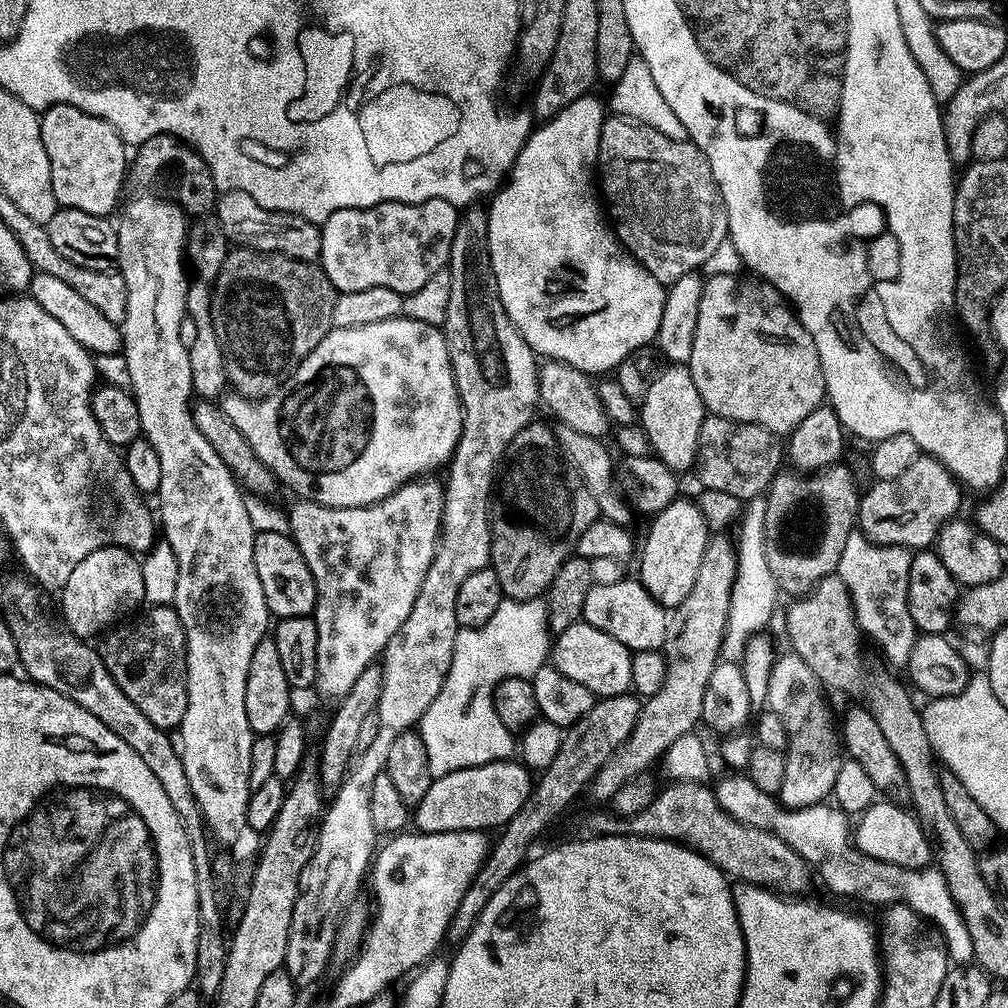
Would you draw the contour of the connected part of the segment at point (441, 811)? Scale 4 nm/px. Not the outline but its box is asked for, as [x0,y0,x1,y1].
[414,758,533,832]

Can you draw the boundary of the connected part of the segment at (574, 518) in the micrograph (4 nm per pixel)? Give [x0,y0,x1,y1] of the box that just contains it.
[490,424,600,600]

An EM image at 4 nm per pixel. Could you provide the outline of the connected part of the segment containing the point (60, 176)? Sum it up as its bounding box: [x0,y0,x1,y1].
[40,104,130,216]

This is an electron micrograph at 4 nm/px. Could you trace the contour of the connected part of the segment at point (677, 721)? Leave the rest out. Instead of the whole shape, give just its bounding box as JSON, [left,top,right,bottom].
[586,534,736,802]

